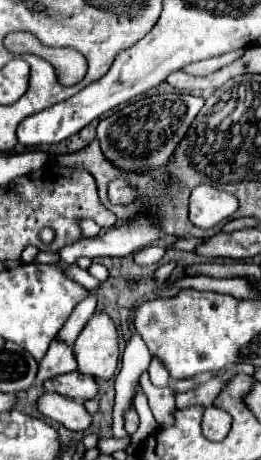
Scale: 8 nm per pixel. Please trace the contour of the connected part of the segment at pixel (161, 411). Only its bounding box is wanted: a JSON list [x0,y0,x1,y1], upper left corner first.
[141,372,177,426]

